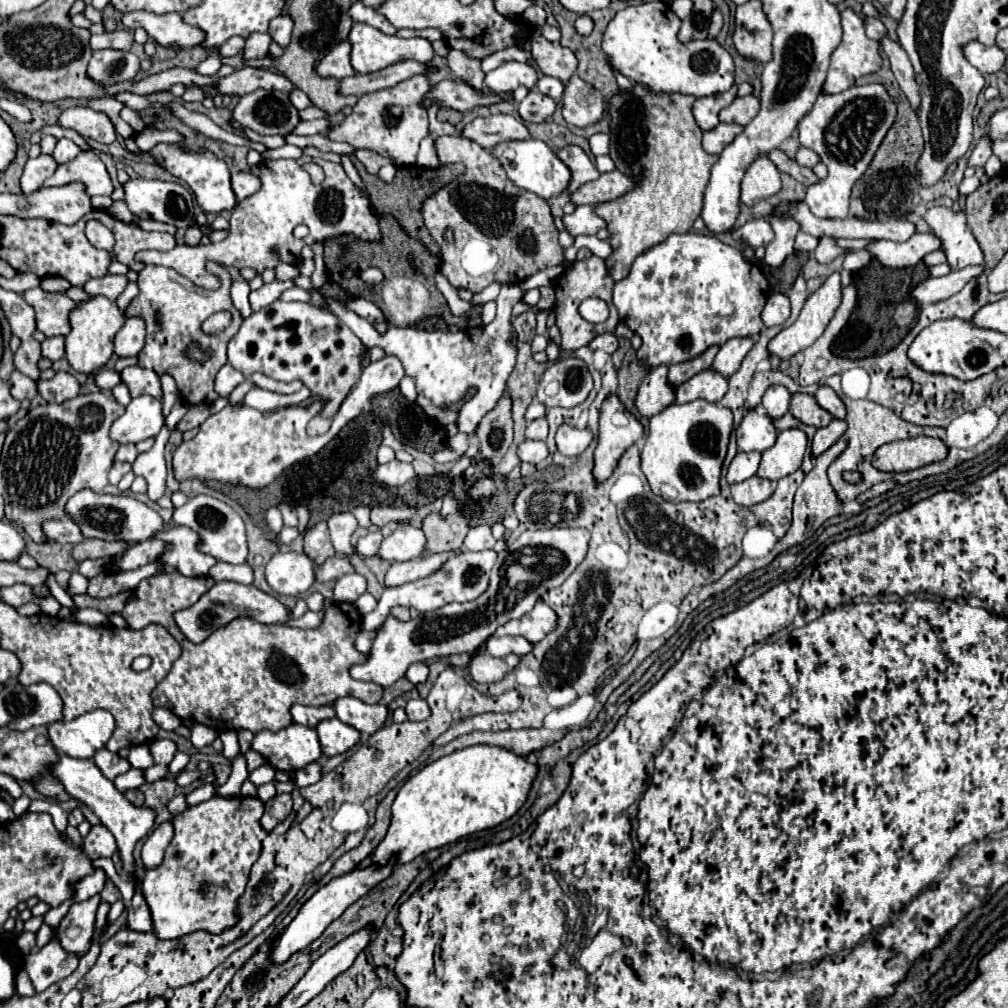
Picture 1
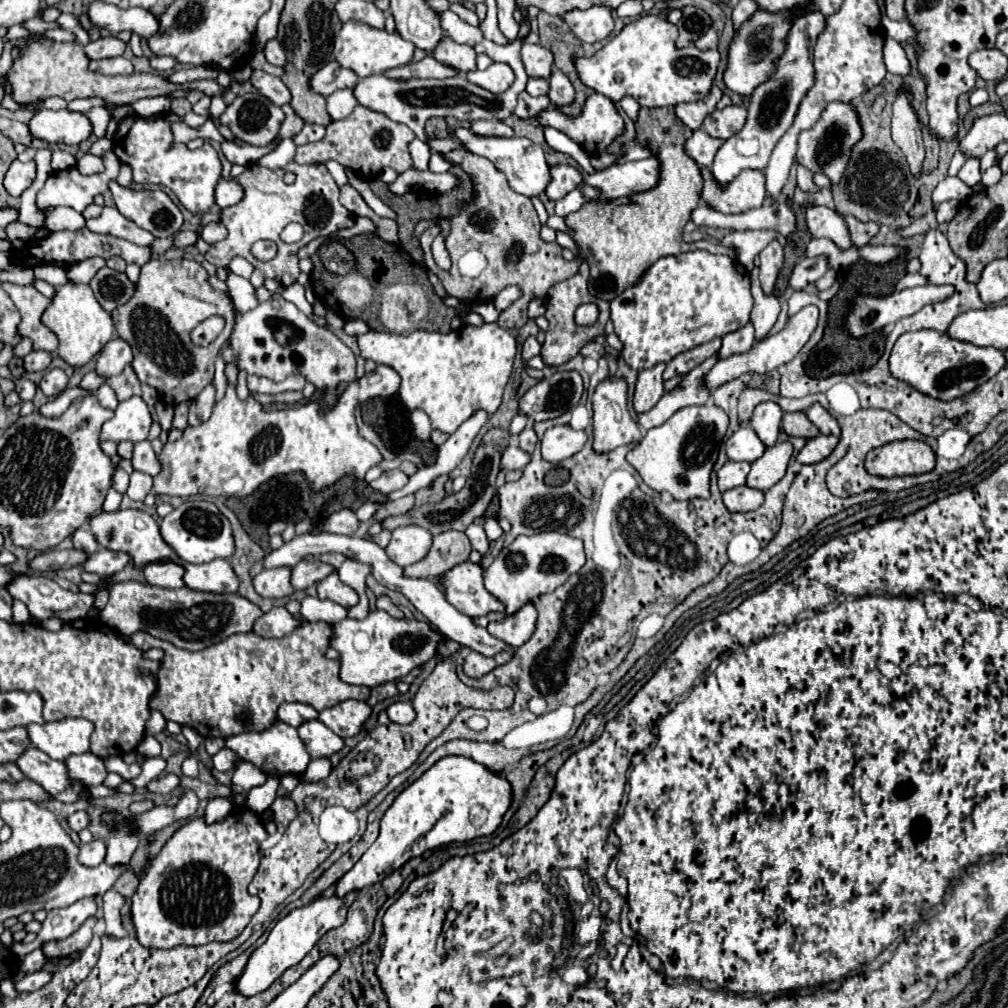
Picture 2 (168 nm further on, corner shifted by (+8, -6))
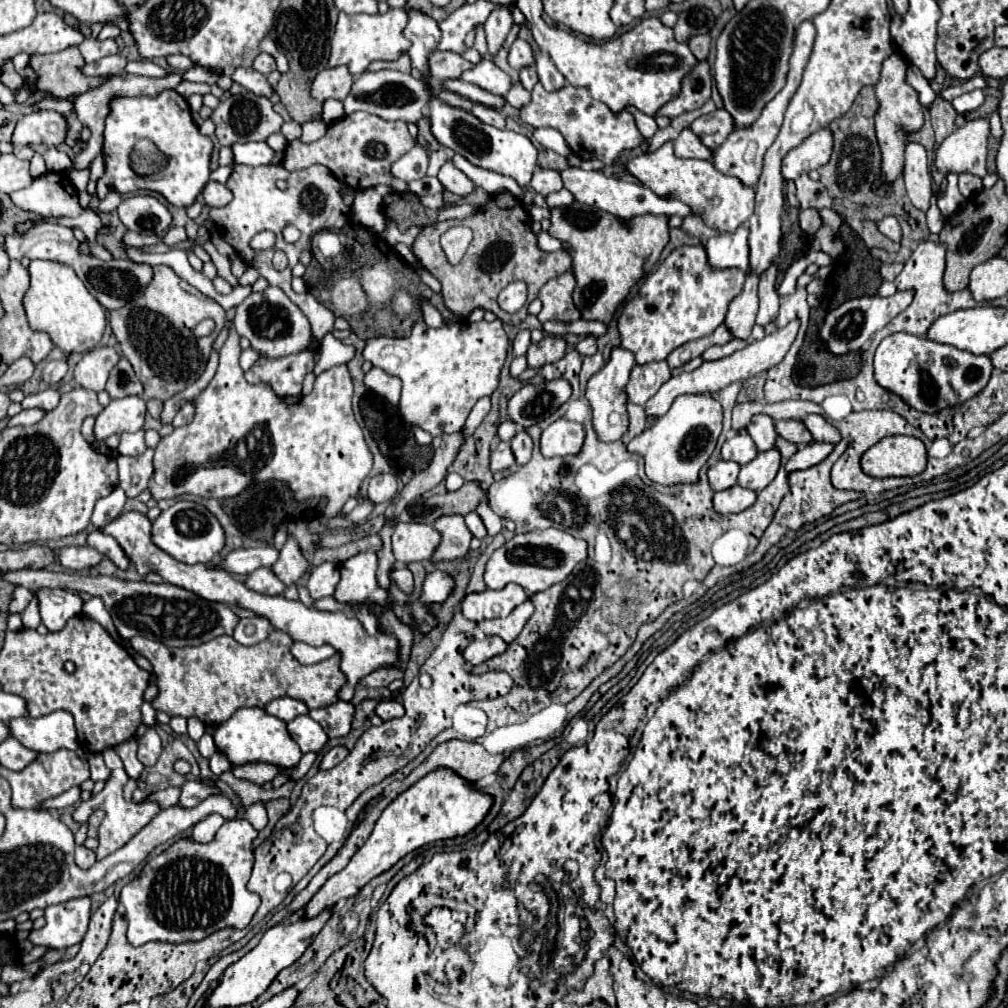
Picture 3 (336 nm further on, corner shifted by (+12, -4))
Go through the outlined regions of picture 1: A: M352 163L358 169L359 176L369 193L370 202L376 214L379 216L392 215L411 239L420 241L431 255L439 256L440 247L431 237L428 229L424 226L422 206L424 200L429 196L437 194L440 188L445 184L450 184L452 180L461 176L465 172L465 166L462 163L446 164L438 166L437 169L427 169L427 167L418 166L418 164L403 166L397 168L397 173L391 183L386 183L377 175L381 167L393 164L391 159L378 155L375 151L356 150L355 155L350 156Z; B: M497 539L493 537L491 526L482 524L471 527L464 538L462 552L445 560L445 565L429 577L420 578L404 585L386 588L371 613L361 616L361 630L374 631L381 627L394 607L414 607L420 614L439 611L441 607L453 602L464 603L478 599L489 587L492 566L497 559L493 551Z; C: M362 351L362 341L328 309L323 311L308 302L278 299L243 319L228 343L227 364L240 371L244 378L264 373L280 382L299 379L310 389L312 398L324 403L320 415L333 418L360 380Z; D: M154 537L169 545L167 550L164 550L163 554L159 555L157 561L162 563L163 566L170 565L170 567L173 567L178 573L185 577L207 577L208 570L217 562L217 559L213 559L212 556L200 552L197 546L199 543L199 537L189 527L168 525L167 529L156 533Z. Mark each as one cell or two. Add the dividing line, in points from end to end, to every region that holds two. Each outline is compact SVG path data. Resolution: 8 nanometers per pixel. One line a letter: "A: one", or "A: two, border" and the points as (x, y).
A: two, border (355, 155), (369, 172), (376, 175)
B: two, border (462, 550), (477, 551), (492, 550)
C: one
D: one

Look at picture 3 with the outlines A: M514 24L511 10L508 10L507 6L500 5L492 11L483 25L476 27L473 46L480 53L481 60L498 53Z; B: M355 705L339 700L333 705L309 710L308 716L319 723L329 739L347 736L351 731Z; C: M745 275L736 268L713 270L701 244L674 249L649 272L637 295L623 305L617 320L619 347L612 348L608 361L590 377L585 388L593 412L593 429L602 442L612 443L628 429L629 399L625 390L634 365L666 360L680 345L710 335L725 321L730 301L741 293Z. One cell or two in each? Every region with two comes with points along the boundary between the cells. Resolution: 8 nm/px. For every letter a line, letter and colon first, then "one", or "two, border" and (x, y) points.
A: two, border (483, 25), (484, 38), (489, 55)
B: one
C: two, border (619, 346), (627, 349), (634, 356), (635, 363)

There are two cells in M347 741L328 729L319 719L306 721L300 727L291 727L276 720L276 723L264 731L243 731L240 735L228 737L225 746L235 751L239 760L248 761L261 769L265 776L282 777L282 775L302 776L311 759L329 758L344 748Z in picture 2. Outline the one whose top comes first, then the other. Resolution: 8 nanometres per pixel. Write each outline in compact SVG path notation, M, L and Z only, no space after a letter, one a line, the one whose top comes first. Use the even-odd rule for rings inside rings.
M319 719L306 721L297 727L311 759L329 758L344 748L347 741L328 729Z
M276 720L276 723L264 731L243 731L240 735L228 737L225 746L235 751L239 760L248 761L256 768L261 769L265 776L282 777L282 775L302 776L310 764L310 754L304 743L300 740L297 728Z

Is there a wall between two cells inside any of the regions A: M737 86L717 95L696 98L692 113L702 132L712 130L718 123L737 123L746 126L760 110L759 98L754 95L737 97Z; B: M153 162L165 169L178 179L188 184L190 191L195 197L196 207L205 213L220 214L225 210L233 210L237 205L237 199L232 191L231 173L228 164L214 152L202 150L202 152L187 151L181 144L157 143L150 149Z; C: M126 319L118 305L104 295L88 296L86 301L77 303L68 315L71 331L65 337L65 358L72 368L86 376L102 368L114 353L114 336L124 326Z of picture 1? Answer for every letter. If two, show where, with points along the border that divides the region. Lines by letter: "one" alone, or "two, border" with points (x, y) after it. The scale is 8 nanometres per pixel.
A: two, border (736, 96), (728, 106), (718, 113), (718, 119), (721, 122)
B: one
C: one

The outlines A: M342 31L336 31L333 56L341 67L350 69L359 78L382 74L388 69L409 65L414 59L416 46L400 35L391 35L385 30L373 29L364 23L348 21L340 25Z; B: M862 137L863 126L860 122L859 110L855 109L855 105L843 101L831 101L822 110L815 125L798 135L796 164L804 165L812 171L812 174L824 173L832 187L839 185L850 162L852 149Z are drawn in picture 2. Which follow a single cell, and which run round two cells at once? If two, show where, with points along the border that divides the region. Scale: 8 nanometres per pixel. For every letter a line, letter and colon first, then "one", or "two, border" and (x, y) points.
A: one
B: one

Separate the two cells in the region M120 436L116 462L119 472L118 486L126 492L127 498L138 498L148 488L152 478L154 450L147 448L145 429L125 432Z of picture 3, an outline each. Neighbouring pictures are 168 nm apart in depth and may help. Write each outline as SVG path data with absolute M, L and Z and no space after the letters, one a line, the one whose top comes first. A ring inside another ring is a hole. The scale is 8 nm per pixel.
M142 428L136 432L125 432L119 436L120 441L117 447L119 455L135 457L146 451L145 429Z
M147 448L141 455L118 455L116 462L119 472L118 486L126 492L127 498L138 498L148 488L152 478L154 450Z

